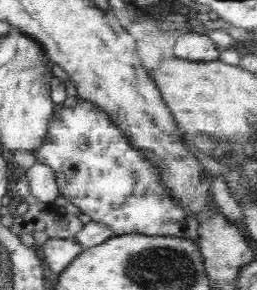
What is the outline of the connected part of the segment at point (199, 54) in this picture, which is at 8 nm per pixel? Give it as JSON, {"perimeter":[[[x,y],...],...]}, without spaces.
{"perimeter":[[[193,31],[177,35],[173,52],[176,59],[184,61],[212,61],[220,53],[207,35]]]}

